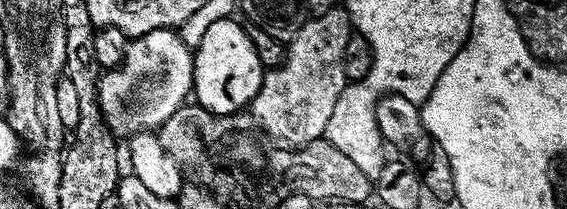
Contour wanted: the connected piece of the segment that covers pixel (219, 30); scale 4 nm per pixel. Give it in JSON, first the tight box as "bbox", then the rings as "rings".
{"bbox":[192,18,266,116],"rings":[[[223,18],[210,24],[200,46],[194,50],[192,84],[195,101],[217,116],[232,114],[243,106],[245,109],[260,90],[265,73],[266,67],[260,62],[247,29],[232,18]]]}

